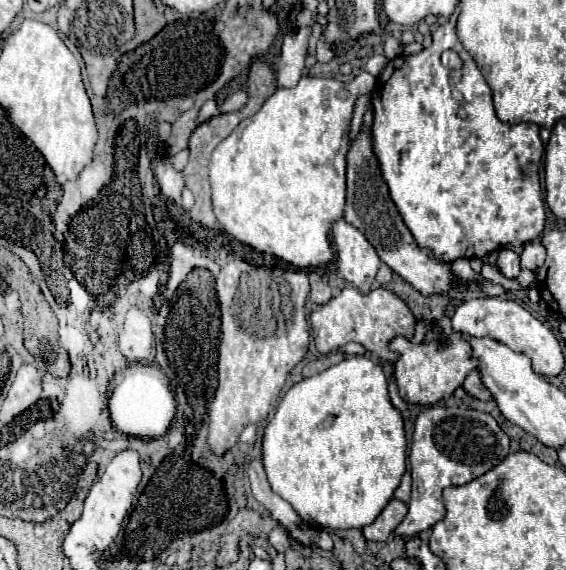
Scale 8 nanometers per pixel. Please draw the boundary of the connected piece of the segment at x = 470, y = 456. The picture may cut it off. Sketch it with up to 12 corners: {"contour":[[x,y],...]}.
{"contour":[[430,406],[414,424],[412,538],[444,518],[442,490],[510,452],[490,414]]}

